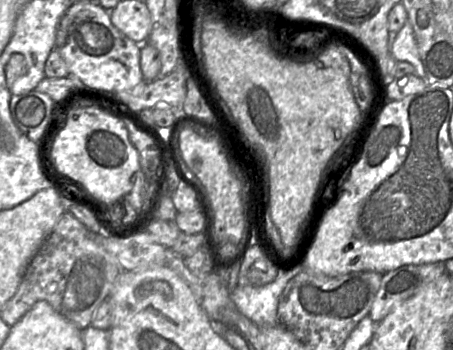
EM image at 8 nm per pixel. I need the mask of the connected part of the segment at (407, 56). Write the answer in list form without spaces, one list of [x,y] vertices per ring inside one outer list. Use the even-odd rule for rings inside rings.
[[[407,20],[397,34],[391,34],[391,54],[399,61],[407,61],[416,69],[416,75],[426,80],[412,25]],[[394,35],[394,36],[393,36]]]

